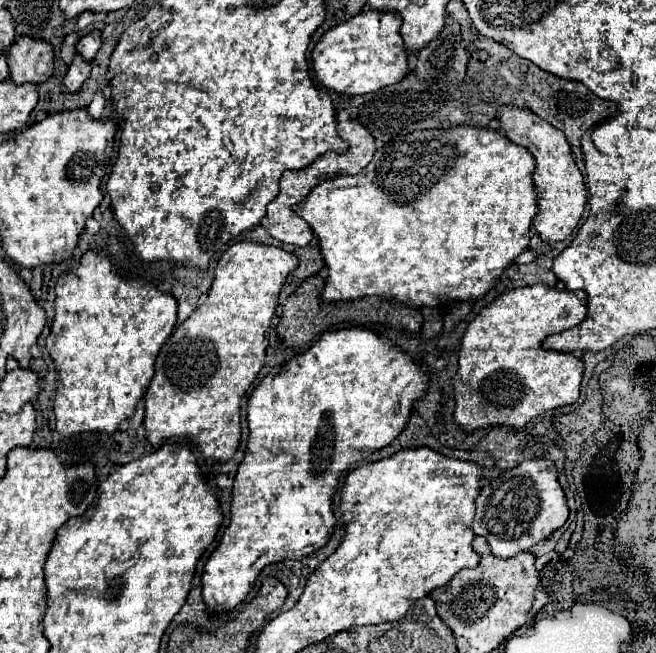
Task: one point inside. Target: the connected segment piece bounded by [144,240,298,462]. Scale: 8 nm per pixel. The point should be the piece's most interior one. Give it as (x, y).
(203, 370)

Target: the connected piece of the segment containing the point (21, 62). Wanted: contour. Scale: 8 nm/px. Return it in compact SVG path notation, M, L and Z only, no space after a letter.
M18 36L8 50L10 78L16 84L42 84L52 76L54 50L46 40L32 40L32 36Z

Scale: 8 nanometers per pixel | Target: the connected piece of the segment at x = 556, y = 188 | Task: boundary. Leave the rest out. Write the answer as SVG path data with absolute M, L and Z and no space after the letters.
M514 106L500 108L498 120L502 124L504 134L514 144L528 148L538 162L536 172L534 172L534 184L536 184L536 192L540 194L540 200L538 200L538 214L534 218L532 228L536 230L540 240L546 244L562 242L578 226L586 208L584 176L572 158L566 136L554 126L550 126L548 122L544 122L542 118L538 118L534 112L514 108Z

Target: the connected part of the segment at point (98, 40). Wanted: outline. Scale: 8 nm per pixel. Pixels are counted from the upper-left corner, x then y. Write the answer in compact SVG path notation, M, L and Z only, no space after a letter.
M92 30L92 32L88 32L86 36L82 36L82 38L78 40L76 50L78 50L80 56L84 56L84 60L90 62L90 60L96 56L100 44L102 44L102 34L100 34L100 30Z

